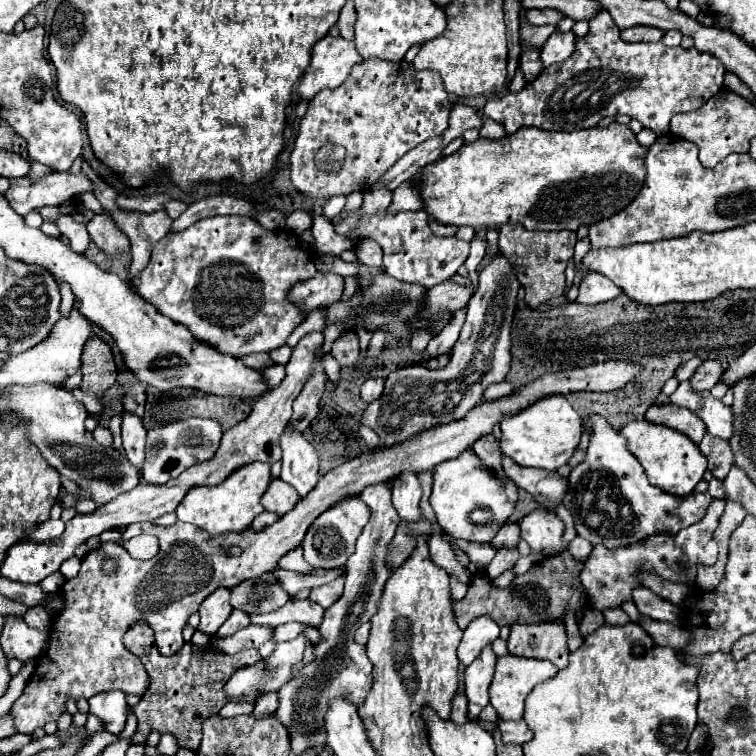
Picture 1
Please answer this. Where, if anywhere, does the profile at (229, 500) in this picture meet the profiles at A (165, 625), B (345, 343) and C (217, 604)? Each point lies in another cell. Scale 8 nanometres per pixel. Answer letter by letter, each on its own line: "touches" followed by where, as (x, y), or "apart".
A: touches (208, 532)
B: apart
C: apart

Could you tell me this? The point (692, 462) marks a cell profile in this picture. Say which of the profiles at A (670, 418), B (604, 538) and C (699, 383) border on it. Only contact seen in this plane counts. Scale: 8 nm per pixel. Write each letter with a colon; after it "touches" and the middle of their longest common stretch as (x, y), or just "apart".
A: touches (672, 428)
B: touches (645, 471)
C: apart

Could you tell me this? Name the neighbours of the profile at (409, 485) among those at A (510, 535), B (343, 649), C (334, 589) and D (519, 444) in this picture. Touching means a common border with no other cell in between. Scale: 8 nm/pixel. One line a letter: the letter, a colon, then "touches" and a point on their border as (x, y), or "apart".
A: apart
B: touches (394, 506)
C: apart
D: apart

